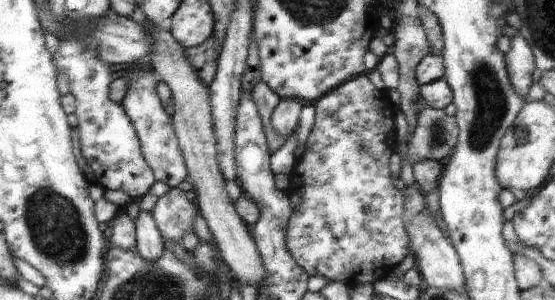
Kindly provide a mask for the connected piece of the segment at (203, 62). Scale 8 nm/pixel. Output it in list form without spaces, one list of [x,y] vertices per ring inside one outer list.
[[[213,34],[200,46],[183,49],[186,60],[195,69],[204,86],[210,86],[217,71],[221,43]]]

